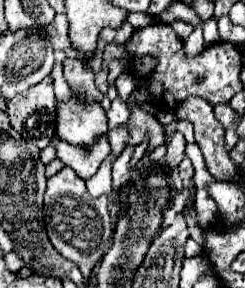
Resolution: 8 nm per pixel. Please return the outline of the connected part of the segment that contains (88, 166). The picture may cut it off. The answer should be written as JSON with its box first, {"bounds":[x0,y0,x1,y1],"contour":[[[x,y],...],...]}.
{"bounds":[54,138,111,180],"contour":[[[106,138],[98,140],[98,144],[90,144],[90,148],[74,148],[74,144],[66,144],[64,140],[58,142],[54,148],[56,148],[56,156],[74,172],[78,172],[78,176],[84,180],[92,178],[111,153]]]}

